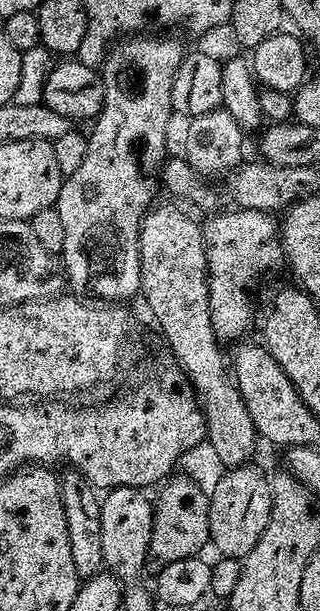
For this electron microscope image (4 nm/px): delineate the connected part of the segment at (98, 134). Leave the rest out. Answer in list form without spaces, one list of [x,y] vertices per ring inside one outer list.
[[[137,32],[132,36],[122,37],[114,41],[109,49],[105,51],[105,61],[99,67],[101,82],[103,84],[103,108],[97,113],[95,121],[92,123],[93,131],[88,131],[87,156],[83,156],[83,164],[76,172],[71,172],[62,181],[61,191],[57,197],[55,207],[61,220],[63,220],[64,239],[60,251],[60,257],[67,267],[67,278],[70,283],[77,286],[86,286],[92,297],[97,300],[125,300],[121,298],[137,298],[141,289],[141,261],[139,260],[139,232],[141,222],[145,215],[149,213],[154,205],[157,190],[159,191],[159,171],[166,161],[165,137],[168,136],[169,117],[174,117],[173,101],[171,100],[171,88],[175,84],[177,69],[182,60],[185,59],[186,47],[181,47],[181,42],[177,38],[164,38],[161,32]]]

